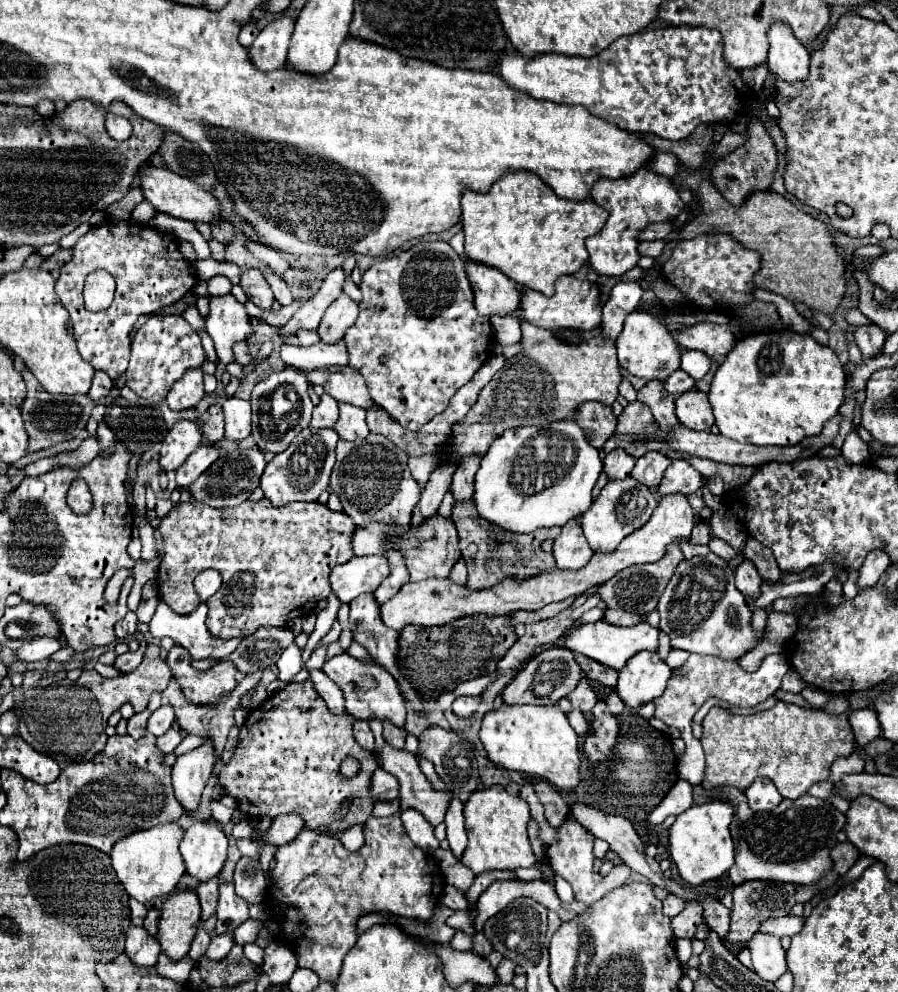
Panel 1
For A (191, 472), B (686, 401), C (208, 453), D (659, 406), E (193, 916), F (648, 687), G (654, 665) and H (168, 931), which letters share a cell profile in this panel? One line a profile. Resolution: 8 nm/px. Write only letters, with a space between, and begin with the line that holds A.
A C
B
D
E H
F G

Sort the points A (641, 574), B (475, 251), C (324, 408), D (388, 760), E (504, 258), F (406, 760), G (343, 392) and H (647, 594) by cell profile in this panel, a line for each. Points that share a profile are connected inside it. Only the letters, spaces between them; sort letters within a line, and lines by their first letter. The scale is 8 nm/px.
A H
B E
C
D F
G

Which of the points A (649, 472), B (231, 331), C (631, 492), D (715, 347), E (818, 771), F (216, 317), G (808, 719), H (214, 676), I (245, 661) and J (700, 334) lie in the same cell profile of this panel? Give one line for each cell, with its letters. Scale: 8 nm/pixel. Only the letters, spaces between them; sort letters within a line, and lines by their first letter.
A
B F
C
D J
E G
H
I

